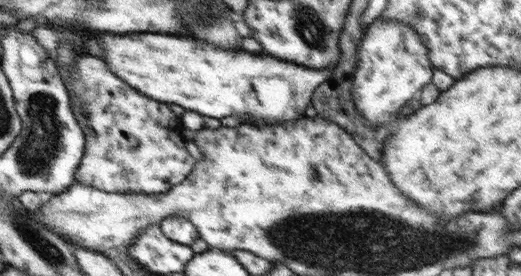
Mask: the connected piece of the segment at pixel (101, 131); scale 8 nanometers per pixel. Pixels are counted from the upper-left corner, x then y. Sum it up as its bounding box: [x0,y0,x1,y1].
[61,54,198,194]

